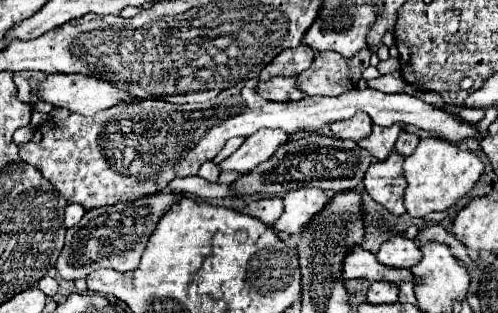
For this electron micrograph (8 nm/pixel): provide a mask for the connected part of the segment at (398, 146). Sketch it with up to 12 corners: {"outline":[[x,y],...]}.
{"outline":[[400,132],[394,149],[402,156],[416,150],[420,138]]}

